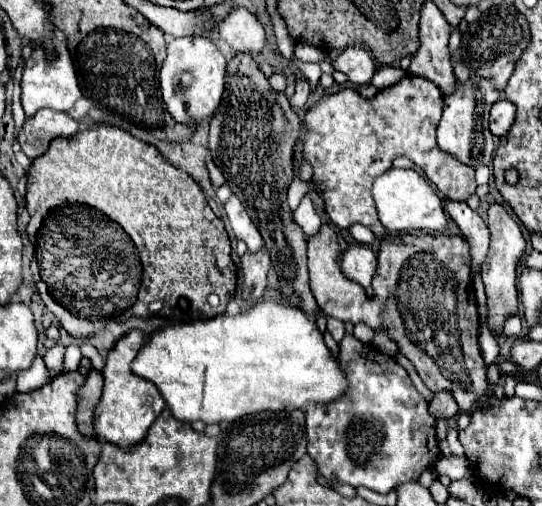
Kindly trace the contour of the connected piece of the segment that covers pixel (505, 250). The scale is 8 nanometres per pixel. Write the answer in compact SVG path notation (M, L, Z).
M491 205L487 209L487 225L491 231L491 247L489 247L489 255L483 263L481 269L481 279L485 285L485 295L487 295L487 325L491 329L493 335L505 335L503 333L503 325L511 315L517 315L517 263L521 259L521 255L525 253L525 239L521 235L521 229L517 225L517 221L507 213L507 209L503 205Z

